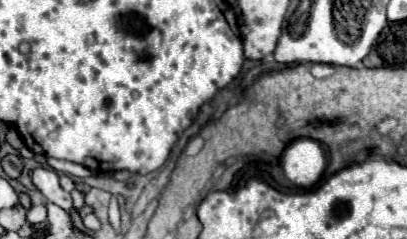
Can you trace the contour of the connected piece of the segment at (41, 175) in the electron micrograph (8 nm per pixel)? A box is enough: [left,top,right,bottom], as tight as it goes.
[31,167,71,211]

